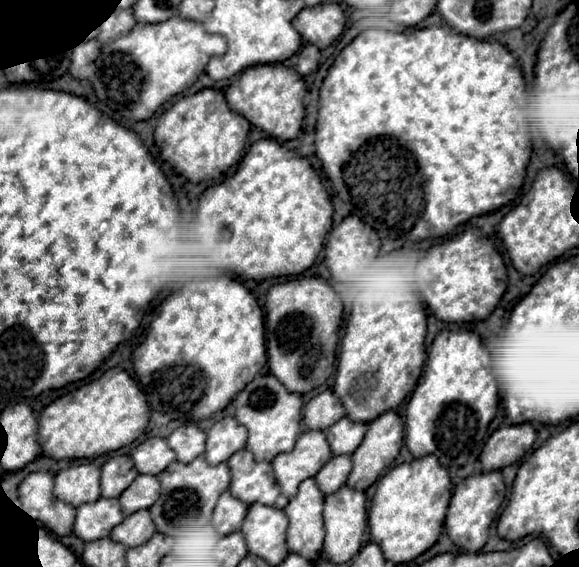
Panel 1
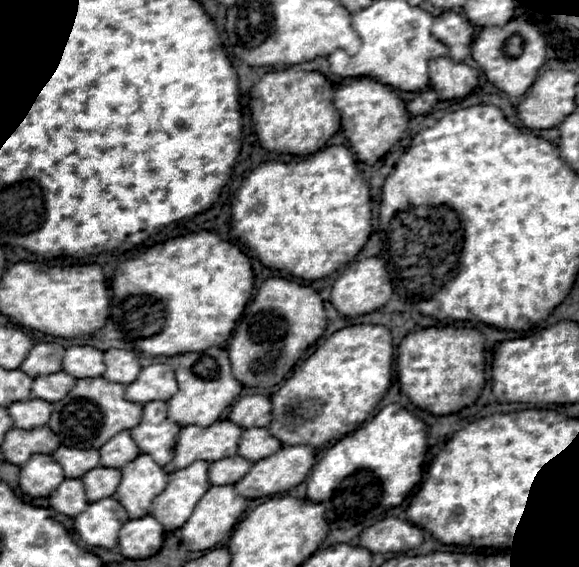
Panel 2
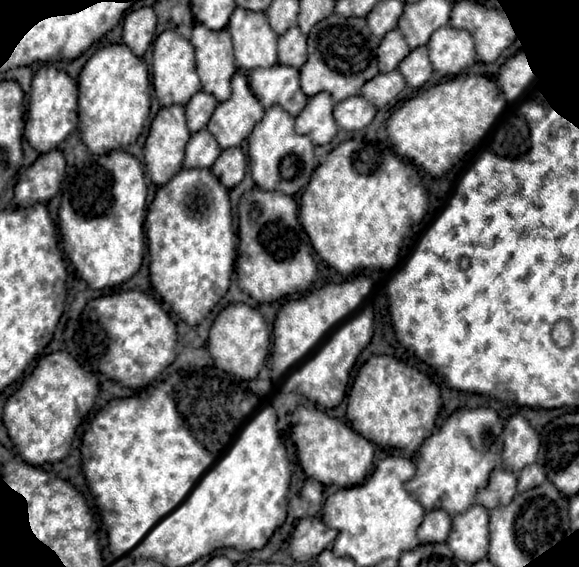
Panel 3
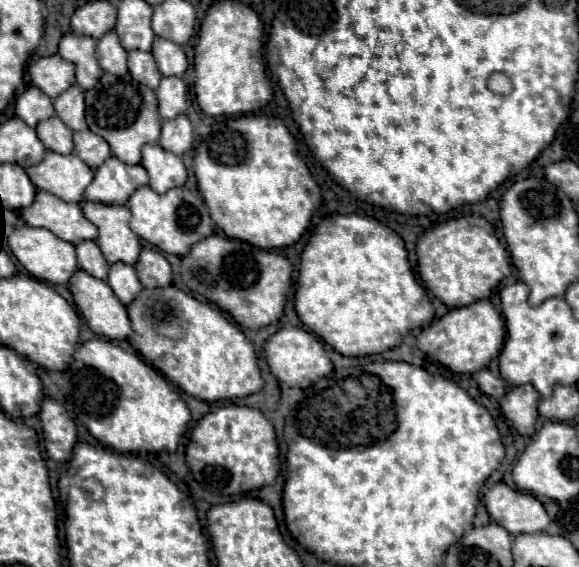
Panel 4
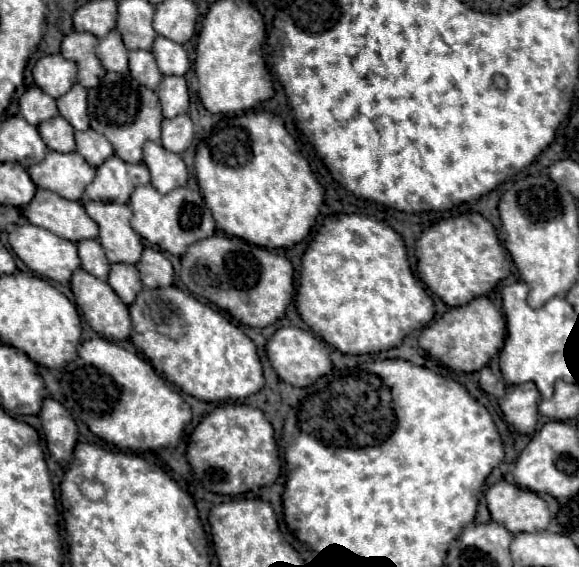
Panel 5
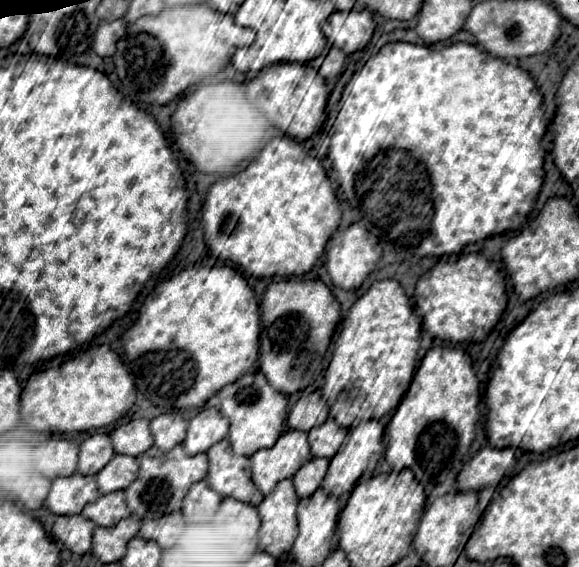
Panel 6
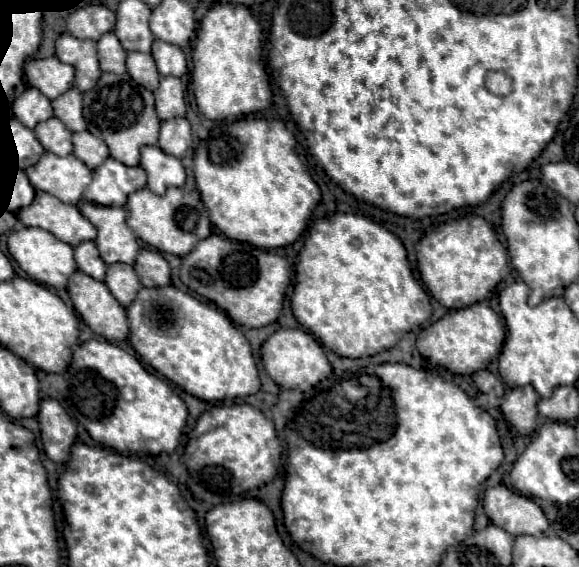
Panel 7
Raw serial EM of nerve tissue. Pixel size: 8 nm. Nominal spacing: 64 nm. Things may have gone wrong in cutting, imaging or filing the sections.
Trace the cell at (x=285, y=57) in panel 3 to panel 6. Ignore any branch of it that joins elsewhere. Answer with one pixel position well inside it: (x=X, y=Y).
(x=202, y=503)

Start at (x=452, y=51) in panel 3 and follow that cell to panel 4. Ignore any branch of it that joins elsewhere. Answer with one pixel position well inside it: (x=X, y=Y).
(x=174, y=21)

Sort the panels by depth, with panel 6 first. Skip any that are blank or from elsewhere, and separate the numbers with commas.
6, 1, 2, 5, 4, 7, 3

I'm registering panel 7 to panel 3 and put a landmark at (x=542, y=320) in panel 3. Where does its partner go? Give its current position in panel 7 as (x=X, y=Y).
(x=475, y=93)

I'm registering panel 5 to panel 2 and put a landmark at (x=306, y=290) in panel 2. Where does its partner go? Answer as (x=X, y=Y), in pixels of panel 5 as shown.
(x=286, y=301)

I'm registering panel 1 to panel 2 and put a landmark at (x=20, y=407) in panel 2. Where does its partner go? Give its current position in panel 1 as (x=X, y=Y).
(x=124, y=529)

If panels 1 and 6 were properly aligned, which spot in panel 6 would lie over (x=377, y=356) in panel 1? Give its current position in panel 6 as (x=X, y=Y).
(x=368, y=366)

